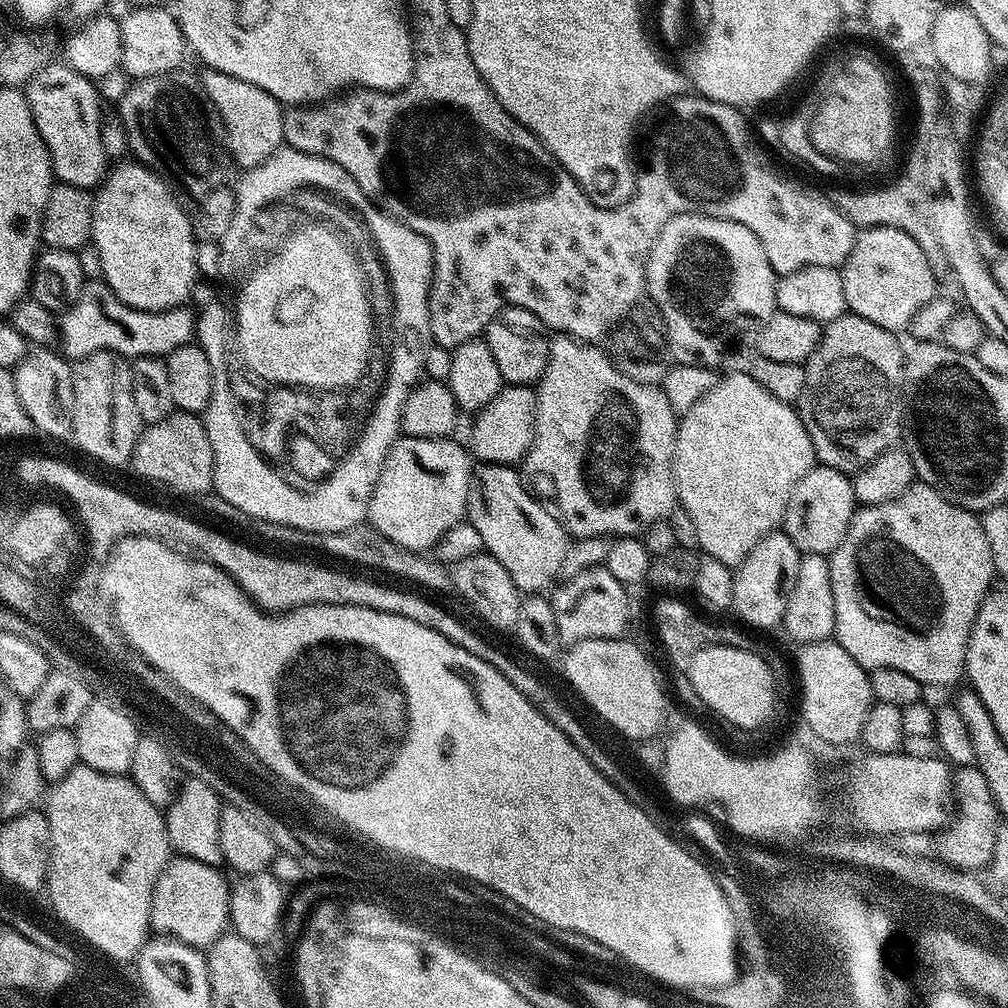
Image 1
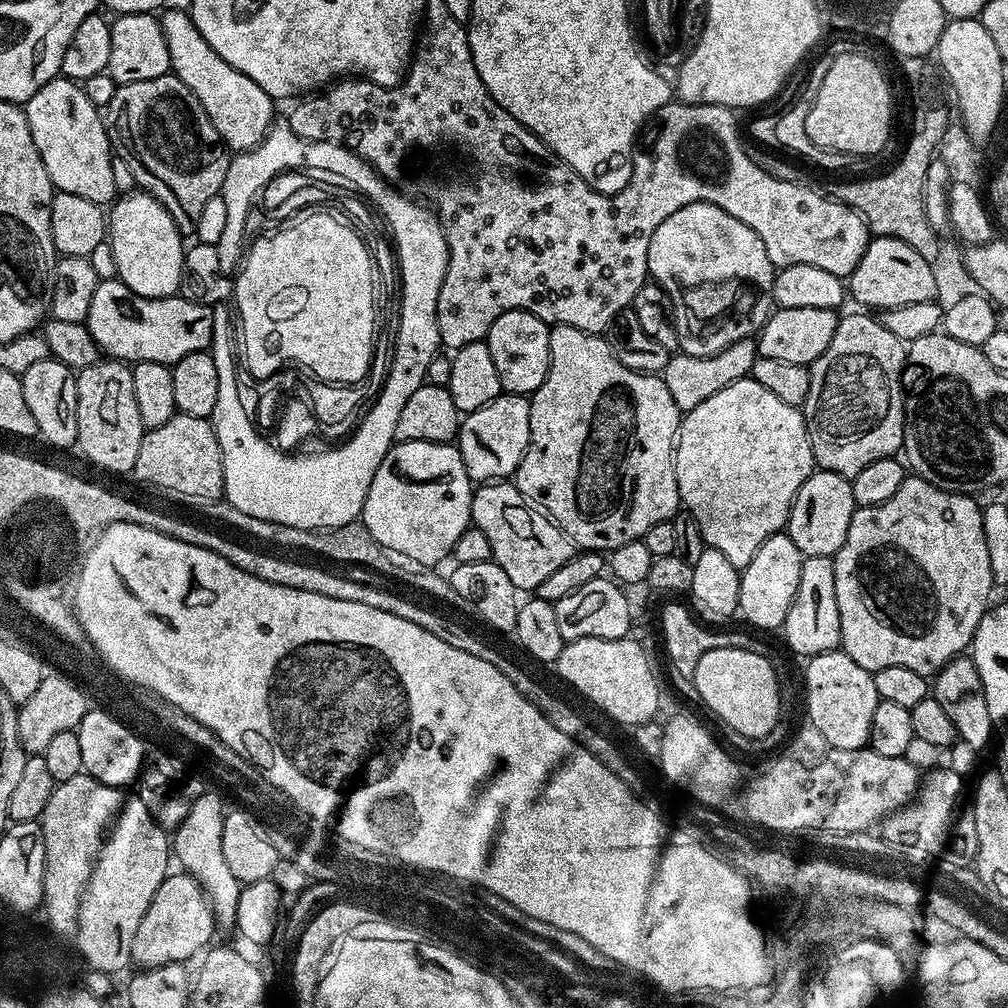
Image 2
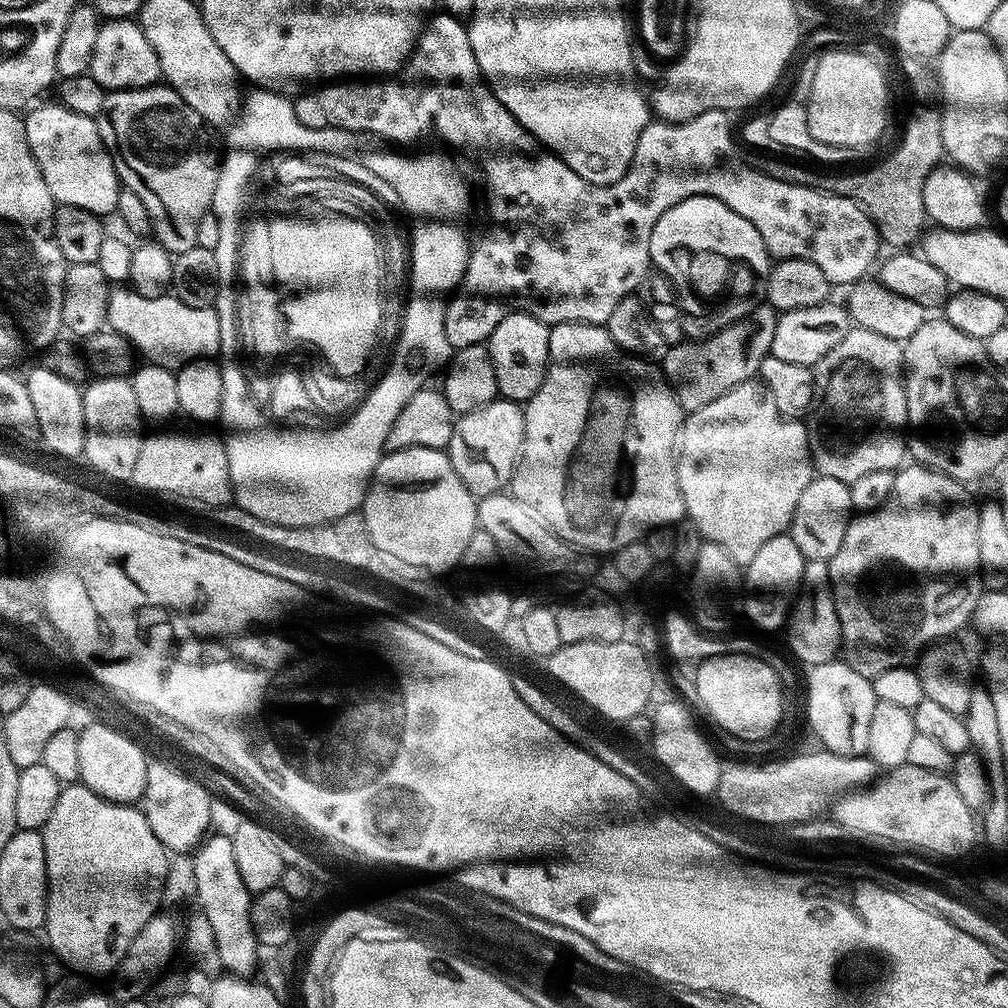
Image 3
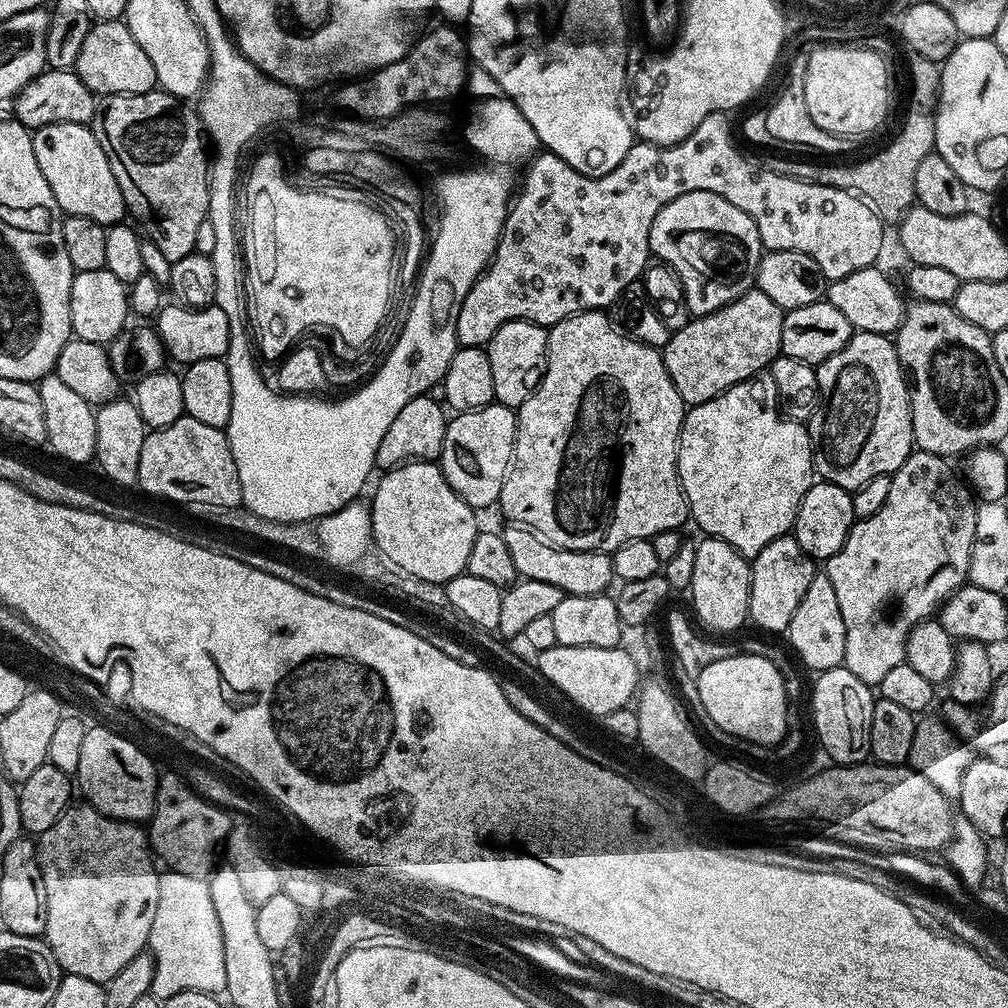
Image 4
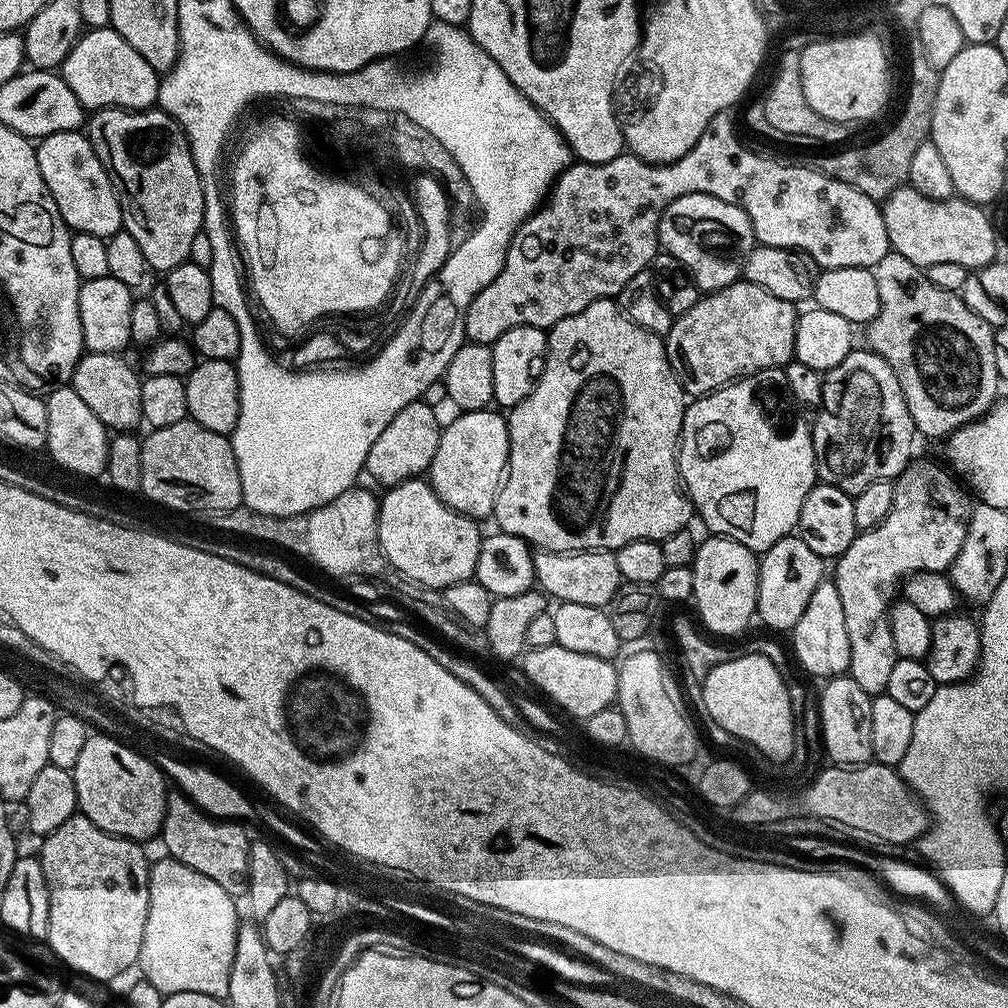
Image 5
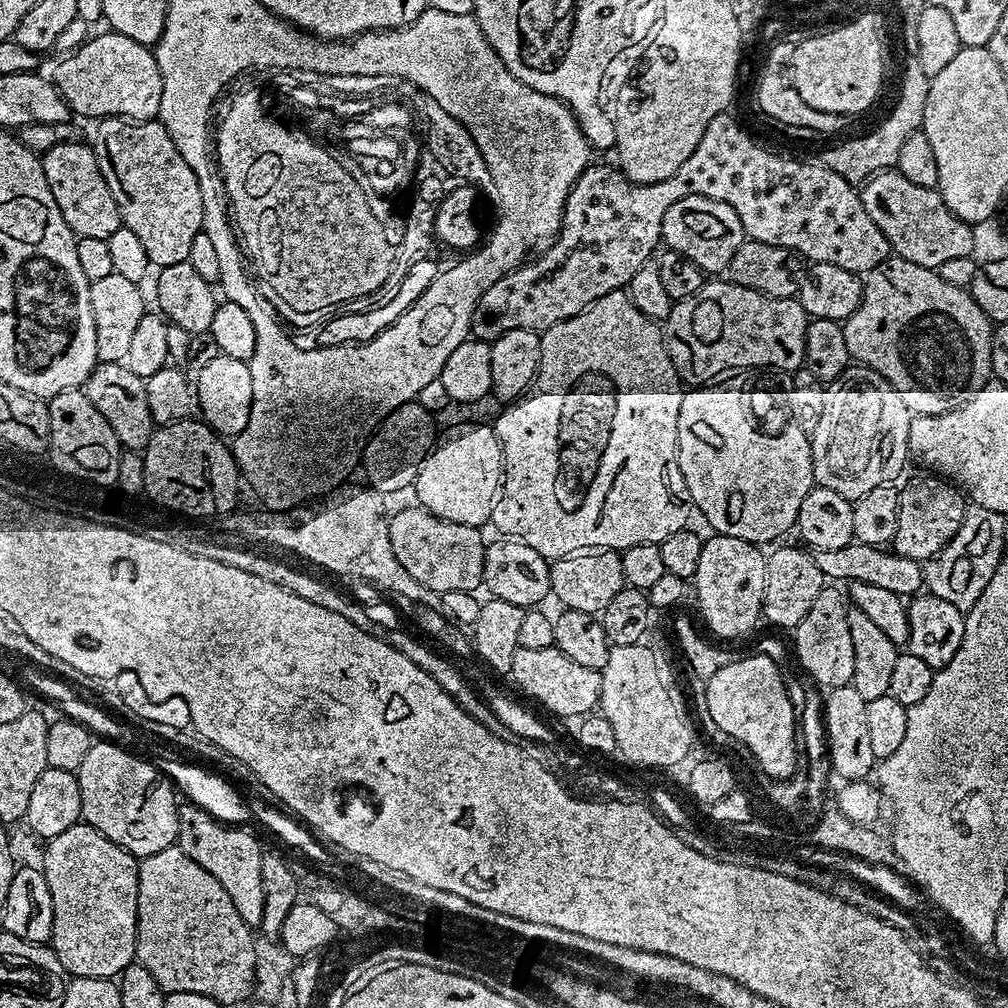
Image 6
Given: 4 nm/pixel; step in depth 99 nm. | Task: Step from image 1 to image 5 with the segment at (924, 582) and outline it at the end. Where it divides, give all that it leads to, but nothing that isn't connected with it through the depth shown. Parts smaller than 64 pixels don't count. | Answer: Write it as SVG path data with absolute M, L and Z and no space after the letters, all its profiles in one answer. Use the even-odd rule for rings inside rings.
M919 458L909 460L894 481L890 514L886 514L878 526L863 529L835 561L834 583L838 598L842 598L842 614L846 614L846 634L850 634L847 675L858 682L869 698L886 693L890 670L894 670L898 658L888 614L890 605L897 599L902 578L916 572L947 573L966 538L969 493L965 485L941 464Z

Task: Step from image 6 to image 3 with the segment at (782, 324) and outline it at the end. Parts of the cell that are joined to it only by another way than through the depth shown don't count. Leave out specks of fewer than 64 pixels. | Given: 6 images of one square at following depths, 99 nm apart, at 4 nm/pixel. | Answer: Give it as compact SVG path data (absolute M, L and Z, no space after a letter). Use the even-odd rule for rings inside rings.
M758 306L749 316L718 330L712 336L688 338L671 345L662 361L662 375L685 413L710 406L714 398L745 384L759 373L762 362L772 351L778 313L771 306Z

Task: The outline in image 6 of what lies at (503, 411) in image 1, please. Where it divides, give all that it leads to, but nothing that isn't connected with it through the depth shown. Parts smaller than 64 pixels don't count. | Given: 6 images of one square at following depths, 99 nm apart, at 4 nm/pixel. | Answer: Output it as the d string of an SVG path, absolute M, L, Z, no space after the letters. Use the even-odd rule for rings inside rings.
M456 424L444 437L433 443L431 452L425 455L424 461L416 469L415 503L430 514L446 522L458 522L462 526L480 528L492 519L492 506L500 490L504 474L504 455L502 446L496 437L496 429L488 424Z

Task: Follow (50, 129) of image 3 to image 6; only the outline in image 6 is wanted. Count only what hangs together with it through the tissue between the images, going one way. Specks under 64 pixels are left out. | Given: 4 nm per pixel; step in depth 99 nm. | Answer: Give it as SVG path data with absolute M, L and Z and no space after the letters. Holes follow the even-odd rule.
M69 142L54 146L50 151L43 153L42 163L46 182L50 186L50 194L54 194L54 202L58 202L58 210L62 210L62 218L66 218L66 226L77 238L102 238L107 240L114 230L121 228L120 211L114 202L114 194L110 194L110 186L106 186L106 178L102 178L102 170L98 170L96 154L87 143L76 144Z

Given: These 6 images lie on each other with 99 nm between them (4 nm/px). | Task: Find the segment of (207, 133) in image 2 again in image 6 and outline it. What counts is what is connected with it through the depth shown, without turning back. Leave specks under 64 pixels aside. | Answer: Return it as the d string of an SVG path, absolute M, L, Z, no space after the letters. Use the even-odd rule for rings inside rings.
M110 116L97 124L100 125L90 147L96 154L102 178L106 178L106 186L110 186L110 194L114 194L121 225L134 230L146 250L149 265L161 269L185 263L190 245L204 227L202 190L194 170L178 154L178 146L174 146L159 119L133 122Z

